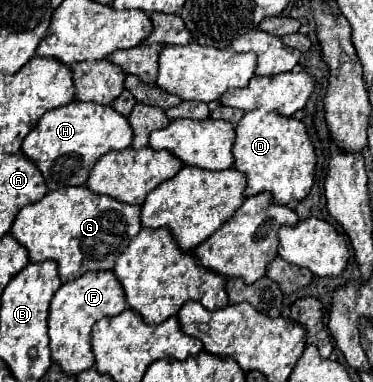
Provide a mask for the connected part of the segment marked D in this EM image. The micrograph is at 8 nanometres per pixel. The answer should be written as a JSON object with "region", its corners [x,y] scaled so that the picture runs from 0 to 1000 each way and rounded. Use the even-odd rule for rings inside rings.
{"region":[[[702,283],[660,293],[633,325],[627,440],[665,466],[660,513],[729,503],[735,529],[777,534],[820,518],[847,461],[847,393],[826,335],[788,304],[751,304],[745,293],[708,293]]]}

